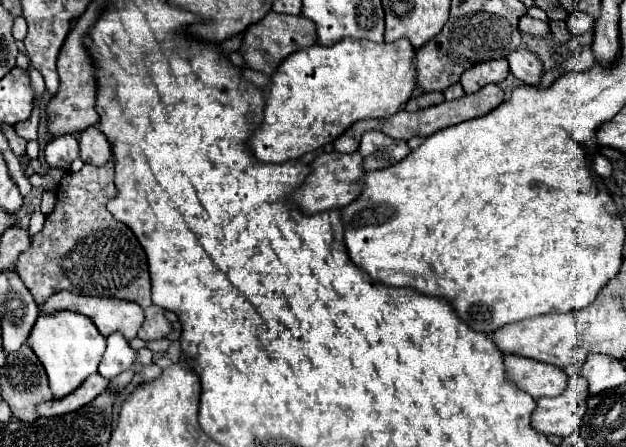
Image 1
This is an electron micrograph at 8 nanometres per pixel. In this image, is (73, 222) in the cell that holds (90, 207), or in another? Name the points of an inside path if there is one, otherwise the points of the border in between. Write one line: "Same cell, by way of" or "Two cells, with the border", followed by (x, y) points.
Same cell, by way of (82, 216)

